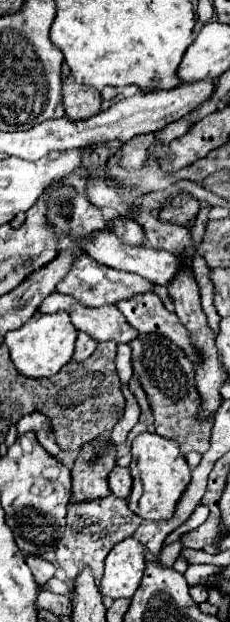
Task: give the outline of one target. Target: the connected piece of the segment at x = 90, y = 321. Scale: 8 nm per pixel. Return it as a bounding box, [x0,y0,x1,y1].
[38,293,138,343]

